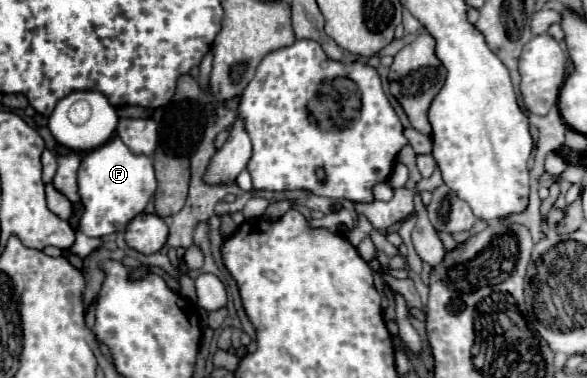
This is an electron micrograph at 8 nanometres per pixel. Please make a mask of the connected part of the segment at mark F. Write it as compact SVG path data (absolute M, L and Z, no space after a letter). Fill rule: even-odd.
M115 135L111 137L111 141L89 151L81 159L77 187L83 205L79 219L81 233L85 233L87 237L105 237L117 231L125 231L127 223L143 213L145 205L155 193L157 181L153 173L153 157L131 153L129 147Z

